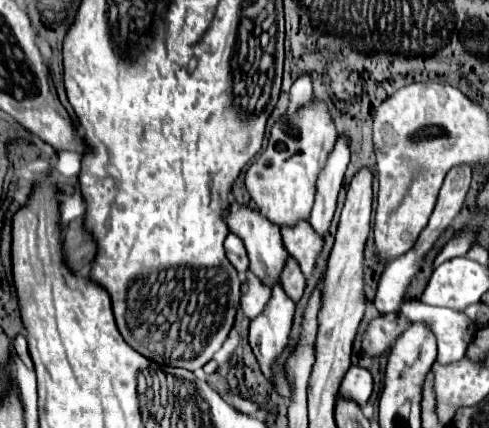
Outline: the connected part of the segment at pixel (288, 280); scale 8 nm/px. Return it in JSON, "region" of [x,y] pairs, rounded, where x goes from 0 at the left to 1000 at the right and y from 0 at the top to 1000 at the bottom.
{"region":[[[599,598],[587,603],[579,631],[575,631],[575,664],[583,673],[583,682],[595,692],[595,701],[611,701],[624,673],[624,645],[607,617],[607,607]]]}

